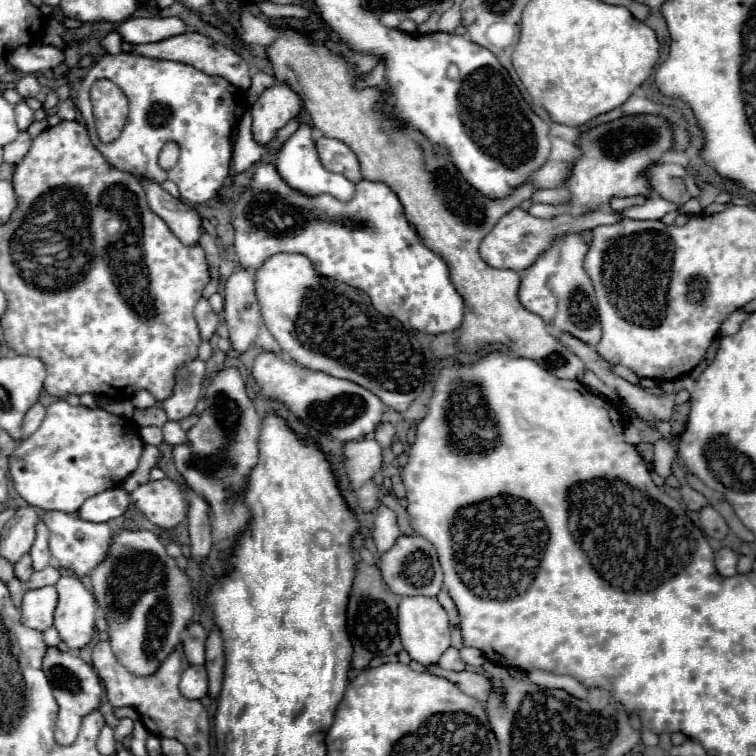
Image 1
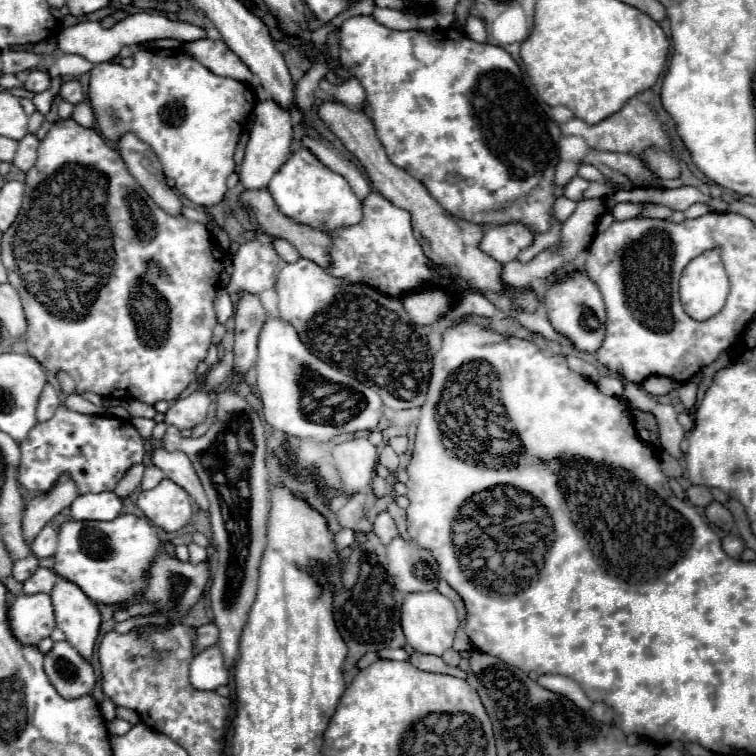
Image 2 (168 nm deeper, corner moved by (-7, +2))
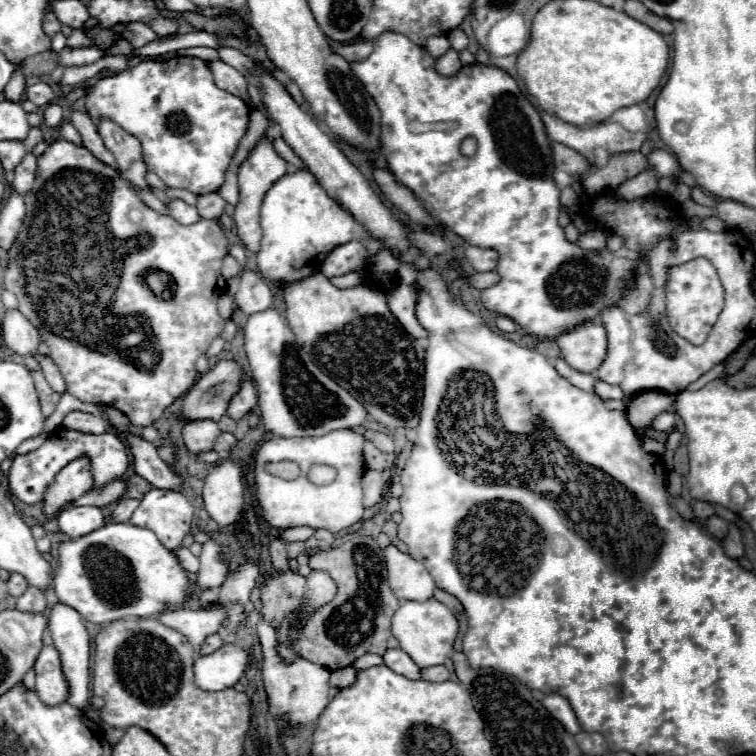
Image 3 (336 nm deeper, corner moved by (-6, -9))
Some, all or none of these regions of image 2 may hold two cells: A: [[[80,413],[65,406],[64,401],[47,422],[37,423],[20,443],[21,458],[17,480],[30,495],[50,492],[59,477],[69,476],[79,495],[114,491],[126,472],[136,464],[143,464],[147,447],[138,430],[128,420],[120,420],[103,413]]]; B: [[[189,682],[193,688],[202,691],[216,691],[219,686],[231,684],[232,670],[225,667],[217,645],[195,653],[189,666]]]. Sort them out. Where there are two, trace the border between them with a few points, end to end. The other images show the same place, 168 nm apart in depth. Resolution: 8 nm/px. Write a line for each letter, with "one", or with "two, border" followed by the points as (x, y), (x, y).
A: one
B: one

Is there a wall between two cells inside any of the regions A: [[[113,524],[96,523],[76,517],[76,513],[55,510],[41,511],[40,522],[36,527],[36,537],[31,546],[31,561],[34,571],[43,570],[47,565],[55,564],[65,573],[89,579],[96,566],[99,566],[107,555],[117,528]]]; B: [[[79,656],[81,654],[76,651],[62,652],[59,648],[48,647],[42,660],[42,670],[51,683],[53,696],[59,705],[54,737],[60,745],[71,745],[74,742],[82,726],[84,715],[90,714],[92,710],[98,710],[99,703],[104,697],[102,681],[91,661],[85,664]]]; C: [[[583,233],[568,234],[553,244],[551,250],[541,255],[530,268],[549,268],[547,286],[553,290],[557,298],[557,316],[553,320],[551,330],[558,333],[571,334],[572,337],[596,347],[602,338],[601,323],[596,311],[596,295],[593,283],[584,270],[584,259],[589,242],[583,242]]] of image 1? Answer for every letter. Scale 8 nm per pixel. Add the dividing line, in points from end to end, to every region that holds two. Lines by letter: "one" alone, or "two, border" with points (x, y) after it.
A: two, border (40, 521), (49, 531), (48, 546), (53, 561)
B: one
C: one

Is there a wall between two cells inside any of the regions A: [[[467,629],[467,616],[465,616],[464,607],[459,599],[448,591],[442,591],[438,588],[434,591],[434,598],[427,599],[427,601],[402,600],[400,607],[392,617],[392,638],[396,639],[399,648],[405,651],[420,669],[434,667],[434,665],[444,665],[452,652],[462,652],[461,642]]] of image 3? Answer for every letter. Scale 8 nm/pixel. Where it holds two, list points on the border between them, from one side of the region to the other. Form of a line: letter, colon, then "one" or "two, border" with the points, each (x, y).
A: two, border (433, 598), (442, 602), (449, 609), (458, 624), (454, 651)

